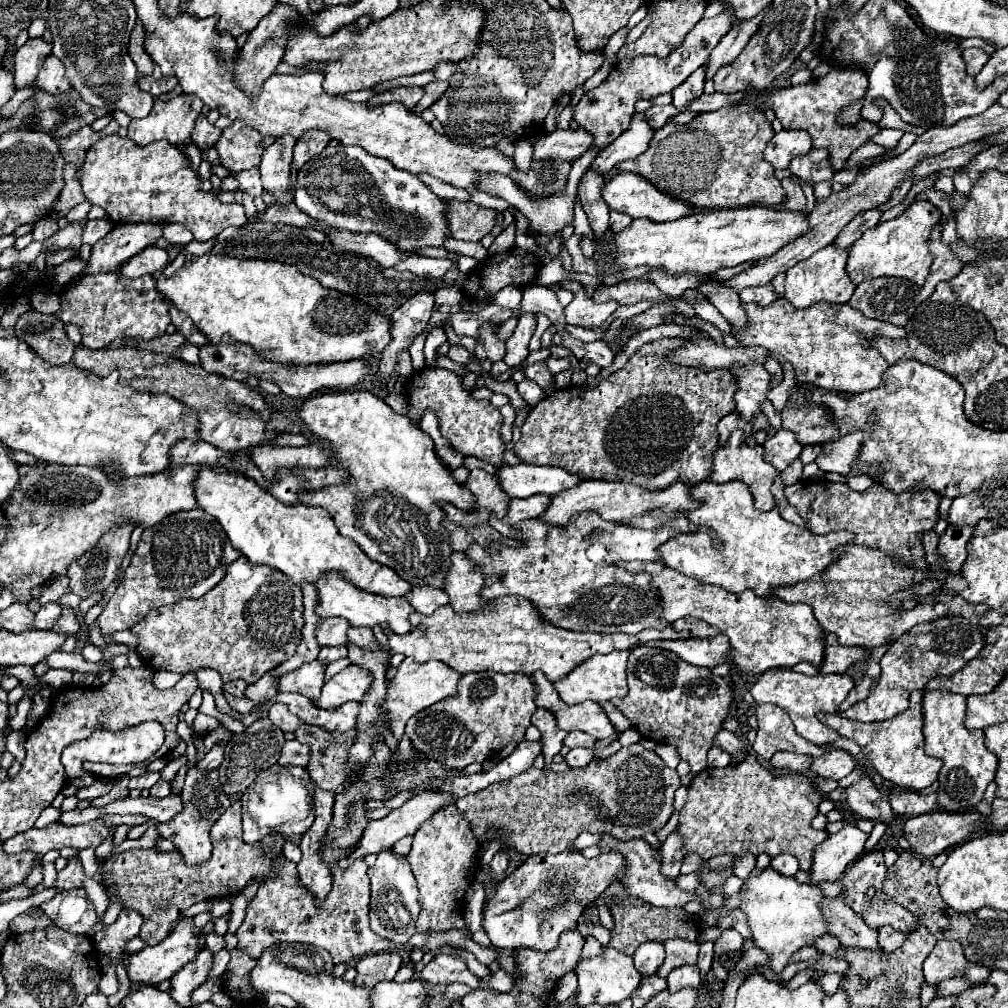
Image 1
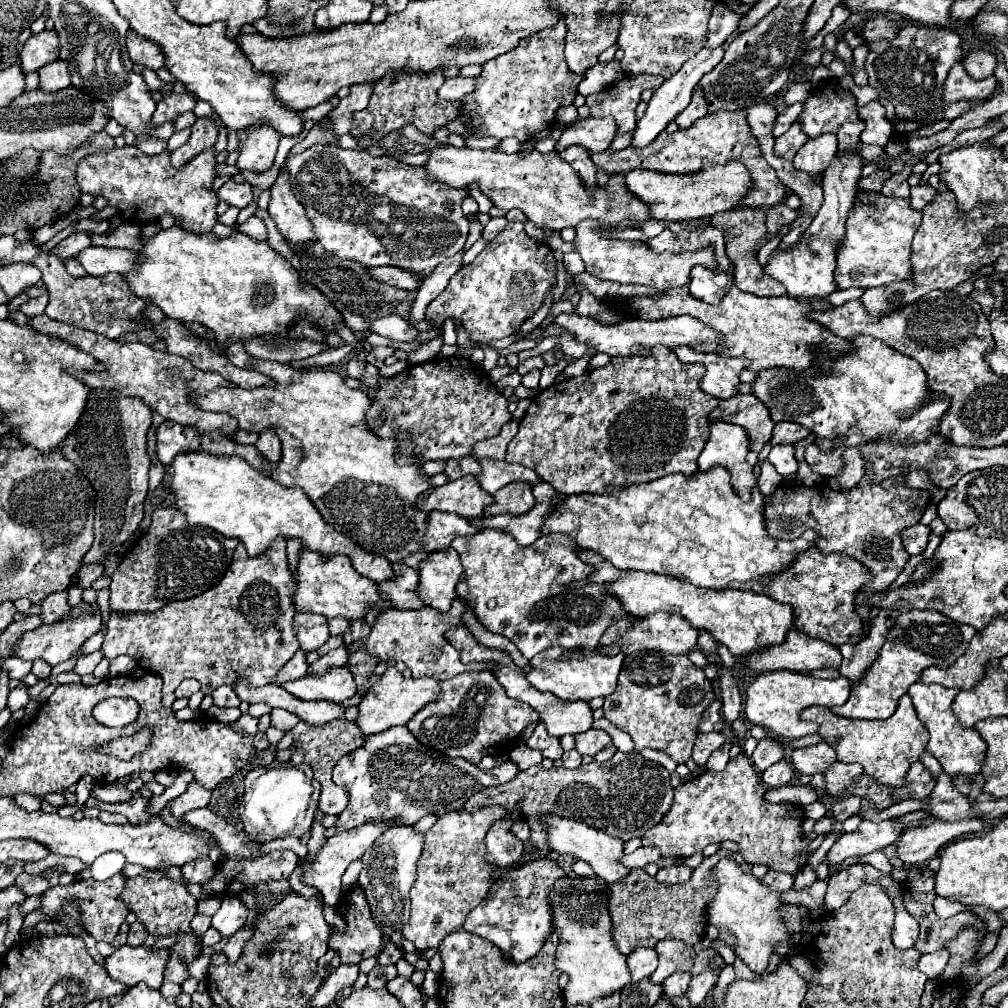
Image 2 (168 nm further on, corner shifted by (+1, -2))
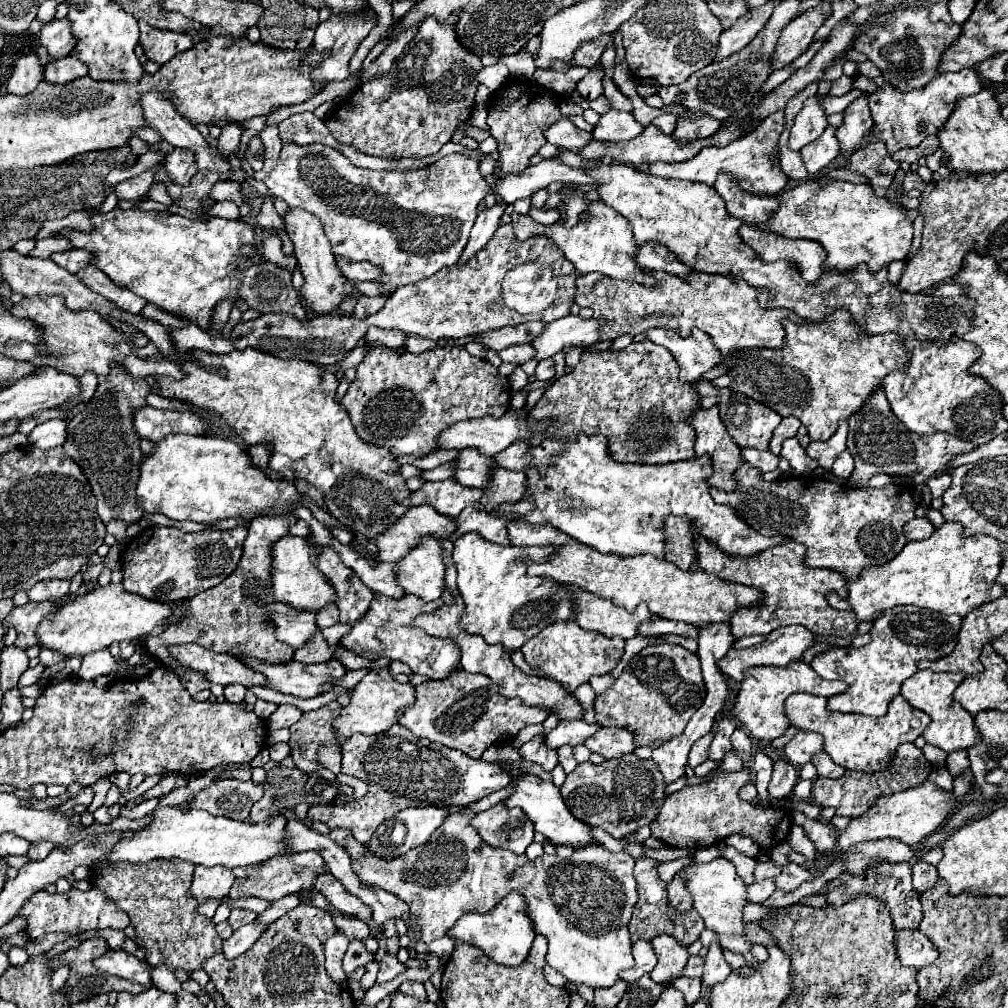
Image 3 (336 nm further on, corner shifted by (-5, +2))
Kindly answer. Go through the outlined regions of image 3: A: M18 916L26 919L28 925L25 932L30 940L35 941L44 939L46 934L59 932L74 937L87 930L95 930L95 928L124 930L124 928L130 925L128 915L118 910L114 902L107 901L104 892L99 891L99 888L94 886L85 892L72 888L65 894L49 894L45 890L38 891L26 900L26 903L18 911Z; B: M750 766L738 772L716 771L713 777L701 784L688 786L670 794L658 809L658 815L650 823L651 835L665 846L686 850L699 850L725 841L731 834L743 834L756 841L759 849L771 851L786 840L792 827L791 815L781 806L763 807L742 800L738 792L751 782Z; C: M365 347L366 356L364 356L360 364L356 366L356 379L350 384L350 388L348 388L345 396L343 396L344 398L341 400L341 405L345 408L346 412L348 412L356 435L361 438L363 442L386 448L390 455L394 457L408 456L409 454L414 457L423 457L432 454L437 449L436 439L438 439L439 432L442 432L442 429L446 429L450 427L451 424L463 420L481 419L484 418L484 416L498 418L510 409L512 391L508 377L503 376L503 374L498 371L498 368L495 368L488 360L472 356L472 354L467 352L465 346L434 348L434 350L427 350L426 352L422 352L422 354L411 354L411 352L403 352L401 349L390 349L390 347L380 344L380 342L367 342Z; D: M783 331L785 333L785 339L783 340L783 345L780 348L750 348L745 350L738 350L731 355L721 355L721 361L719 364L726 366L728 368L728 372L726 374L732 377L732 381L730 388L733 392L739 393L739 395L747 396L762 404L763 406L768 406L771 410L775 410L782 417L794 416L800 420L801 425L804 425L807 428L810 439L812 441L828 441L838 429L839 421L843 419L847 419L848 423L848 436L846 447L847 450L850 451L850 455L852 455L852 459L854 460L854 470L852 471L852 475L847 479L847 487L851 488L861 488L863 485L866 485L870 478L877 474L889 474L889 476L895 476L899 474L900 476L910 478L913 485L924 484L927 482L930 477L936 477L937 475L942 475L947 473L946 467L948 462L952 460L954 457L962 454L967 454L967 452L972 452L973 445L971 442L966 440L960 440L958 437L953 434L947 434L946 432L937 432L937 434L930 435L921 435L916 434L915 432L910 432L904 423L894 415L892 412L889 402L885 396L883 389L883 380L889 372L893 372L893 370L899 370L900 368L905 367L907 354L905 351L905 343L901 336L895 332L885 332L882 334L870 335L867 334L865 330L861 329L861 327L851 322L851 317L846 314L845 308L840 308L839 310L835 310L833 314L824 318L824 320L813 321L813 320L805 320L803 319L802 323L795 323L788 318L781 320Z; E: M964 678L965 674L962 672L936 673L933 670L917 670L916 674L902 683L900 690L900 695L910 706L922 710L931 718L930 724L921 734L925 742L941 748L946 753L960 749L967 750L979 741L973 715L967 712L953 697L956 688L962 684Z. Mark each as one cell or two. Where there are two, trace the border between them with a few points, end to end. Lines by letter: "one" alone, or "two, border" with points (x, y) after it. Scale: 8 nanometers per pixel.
A: one
B: one
C: one
D: two, border (882, 387), (876, 387), (862, 405), (846, 418)
E: one

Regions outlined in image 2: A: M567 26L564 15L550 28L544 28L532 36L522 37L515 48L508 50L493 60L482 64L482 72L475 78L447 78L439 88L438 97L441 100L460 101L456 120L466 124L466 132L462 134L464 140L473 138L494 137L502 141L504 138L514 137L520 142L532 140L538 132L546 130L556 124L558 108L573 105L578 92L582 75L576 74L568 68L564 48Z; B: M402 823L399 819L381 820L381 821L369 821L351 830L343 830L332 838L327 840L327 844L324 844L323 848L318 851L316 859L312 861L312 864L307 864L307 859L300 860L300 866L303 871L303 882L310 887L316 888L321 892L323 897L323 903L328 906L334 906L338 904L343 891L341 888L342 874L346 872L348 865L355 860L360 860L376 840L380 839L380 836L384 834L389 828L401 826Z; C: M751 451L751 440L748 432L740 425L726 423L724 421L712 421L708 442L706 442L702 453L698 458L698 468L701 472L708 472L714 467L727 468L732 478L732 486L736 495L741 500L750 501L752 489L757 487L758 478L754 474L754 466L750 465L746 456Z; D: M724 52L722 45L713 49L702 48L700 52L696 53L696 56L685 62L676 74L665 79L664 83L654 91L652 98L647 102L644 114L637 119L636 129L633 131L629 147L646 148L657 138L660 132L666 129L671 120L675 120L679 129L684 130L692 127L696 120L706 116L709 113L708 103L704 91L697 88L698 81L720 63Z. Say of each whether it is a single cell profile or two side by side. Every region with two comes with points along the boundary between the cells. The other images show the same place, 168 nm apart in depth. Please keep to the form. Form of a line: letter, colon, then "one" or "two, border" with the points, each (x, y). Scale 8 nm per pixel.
A: two, border (474, 78), (473, 90), (466, 93), (460, 100)
B: one
C: one
D: two, border (696, 87), (691, 93), (687, 104), (675, 119)

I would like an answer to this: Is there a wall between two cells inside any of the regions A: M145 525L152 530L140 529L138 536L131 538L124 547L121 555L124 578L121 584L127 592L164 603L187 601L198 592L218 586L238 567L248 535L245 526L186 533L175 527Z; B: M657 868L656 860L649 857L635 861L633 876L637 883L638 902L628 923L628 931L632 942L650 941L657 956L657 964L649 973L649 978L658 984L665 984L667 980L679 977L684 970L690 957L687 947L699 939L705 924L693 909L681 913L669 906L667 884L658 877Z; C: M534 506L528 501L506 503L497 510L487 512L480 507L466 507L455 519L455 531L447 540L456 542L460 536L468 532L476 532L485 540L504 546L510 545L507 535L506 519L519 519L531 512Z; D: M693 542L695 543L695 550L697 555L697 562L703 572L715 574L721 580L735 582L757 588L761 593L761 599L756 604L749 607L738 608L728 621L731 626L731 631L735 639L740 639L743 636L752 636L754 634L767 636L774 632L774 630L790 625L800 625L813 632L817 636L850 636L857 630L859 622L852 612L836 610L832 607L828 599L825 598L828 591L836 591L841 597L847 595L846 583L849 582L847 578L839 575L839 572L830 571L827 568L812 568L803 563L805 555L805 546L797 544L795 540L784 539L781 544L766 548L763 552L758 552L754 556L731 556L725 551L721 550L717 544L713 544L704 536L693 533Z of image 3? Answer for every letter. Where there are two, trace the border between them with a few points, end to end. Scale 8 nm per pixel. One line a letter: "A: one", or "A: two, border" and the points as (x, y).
A: one
B: two, border (650, 941), (656, 935), (666, 934), (686, 947)
C: one
D: one

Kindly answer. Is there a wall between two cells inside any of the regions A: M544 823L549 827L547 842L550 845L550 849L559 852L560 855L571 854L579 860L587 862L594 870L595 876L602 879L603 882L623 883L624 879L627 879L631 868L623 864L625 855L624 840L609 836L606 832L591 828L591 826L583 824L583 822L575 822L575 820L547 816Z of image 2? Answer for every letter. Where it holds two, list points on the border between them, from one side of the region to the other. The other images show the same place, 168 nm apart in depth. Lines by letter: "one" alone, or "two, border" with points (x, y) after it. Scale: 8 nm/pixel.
A: one

